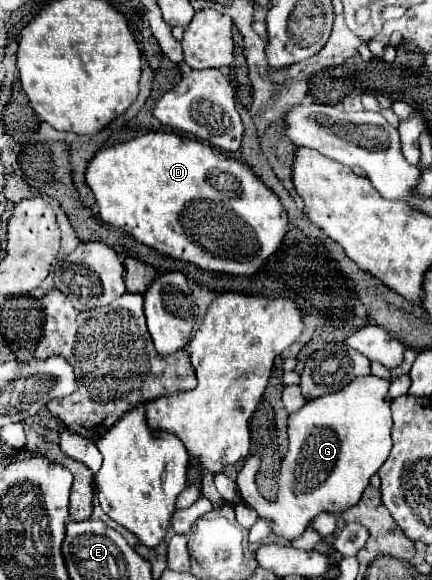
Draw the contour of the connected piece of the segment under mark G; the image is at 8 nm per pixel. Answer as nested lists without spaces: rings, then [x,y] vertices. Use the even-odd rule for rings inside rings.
[[[362,375],[348,383],[336,393],[322,395],[318,399],[306,401],[296,413],[288,417],[288,451],[280,461],[278,469],[278,499],[266,501],[256,487],[256,473],[260,469],[260,455],[250,455],[242,469],[238,471],[238,491],[246,505],[250,505],[260,517],[274,521],[274,533],[284,539],[296,539],[304,533],[306,525],[322,511],[342,513],[344,509],[356,505],[368,487],[370,477],[386,461],[392,449],[392,416],[390,405],[392,397],[388,393],[390,381],[378,375]]]

